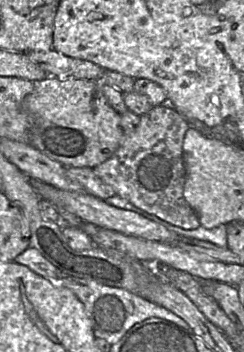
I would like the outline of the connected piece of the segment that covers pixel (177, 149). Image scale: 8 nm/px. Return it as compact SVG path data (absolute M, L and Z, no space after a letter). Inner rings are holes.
M170 104L154 106L140 116L133 132L123 136L113 156L95 166L93 171L111 185L116 194L136 207L180 228L196 229L201 225L199 217L184 197L186 167L183 142L190 127L189 122Z

